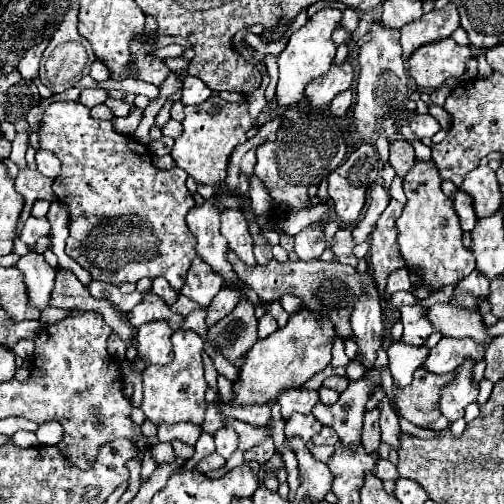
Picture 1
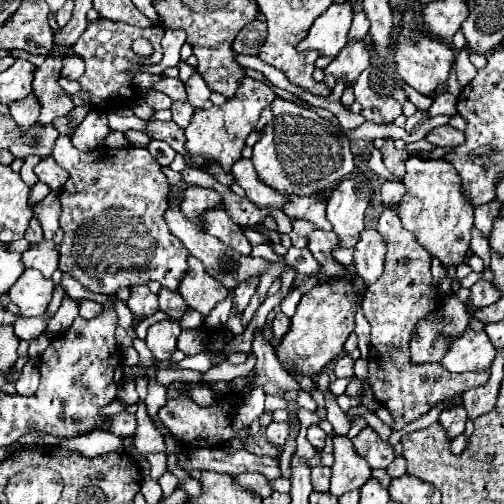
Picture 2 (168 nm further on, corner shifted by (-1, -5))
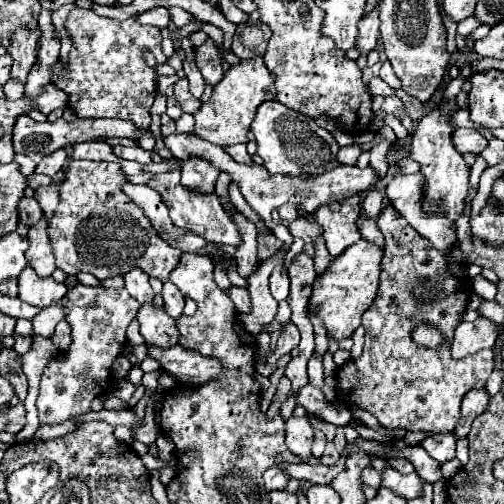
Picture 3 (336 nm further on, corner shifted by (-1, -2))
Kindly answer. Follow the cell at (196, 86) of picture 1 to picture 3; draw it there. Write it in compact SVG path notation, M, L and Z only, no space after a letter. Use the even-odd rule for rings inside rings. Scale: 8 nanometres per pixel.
M186 59L186 61L184 61L184 73L186 73L186 79L188 79L188 83L190 83L190 93L192 93L196 99L200 99L202 93L204 93L206 83L204 83L204 79L202 79L202 75L200 75L194 59Z

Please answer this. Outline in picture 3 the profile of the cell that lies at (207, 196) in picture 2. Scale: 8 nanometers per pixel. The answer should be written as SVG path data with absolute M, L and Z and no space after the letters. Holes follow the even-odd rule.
M184 161L182 163L182 185L190 191L212 193L220 173L208 165L208 161Z

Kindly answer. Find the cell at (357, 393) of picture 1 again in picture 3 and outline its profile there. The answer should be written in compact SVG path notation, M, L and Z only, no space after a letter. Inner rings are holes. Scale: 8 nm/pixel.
M366 467L366 469L362 471L362 477L360 477L360 479L362 479L362 483L364 483L364 485L374 487L374 489L378 489L378 487L380 487L380 481L382 481L382 479L380 479L380 475L378 475L372 467Z

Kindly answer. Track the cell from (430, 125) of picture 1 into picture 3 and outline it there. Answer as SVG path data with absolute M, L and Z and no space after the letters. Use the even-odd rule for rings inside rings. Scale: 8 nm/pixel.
M456 129L452 133L452 143L460 153L480 153L488 145L488 141L476 129Z

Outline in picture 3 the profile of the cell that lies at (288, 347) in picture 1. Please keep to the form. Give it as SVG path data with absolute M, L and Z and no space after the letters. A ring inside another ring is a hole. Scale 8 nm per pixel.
M362 239L350 245L340 257L332 259L332 263L322 275L316 275L312 297L308 301L306 311L308 315L314 315L324 323L328 339L342 341L346 337L352 337L352 333L358 329L362 313L372 305L376 297L380 257L382 257L382 249Z

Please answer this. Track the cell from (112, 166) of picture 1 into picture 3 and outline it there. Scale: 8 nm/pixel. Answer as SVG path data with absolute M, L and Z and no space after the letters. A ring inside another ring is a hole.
M72 159L66 181L60 187L58 209L48 223L56 267L68 277L90 273L104 281L114 275L124 275L132 267L140 267L148 277L166 281L178 265L182 251L160 239L144 211L122 191L124 183L128 183L128 177L118 161L96 163Z

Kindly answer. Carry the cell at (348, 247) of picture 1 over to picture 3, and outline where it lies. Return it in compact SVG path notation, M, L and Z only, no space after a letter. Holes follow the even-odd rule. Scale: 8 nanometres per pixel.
M304 217L296 219L296 223L290 225L290 233L296 237L302 237L306 241L304 253L308 257L314 257L316 253L316 237L322 237L322 227L316 221L308 221Z

